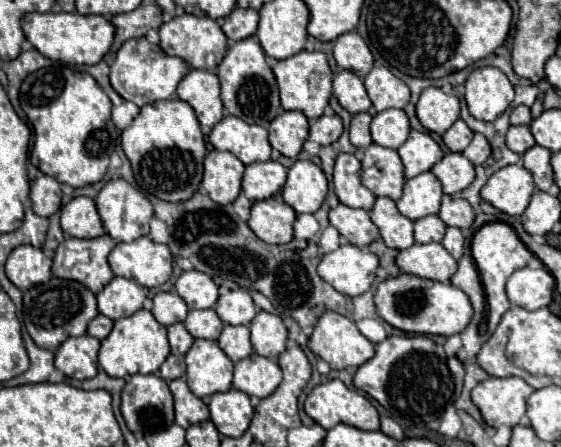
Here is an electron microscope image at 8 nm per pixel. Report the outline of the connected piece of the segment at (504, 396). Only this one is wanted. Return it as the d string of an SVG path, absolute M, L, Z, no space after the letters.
M489 378L473 388L471 398L489 426L513 428L525 416L527 398L533 392L535 388L521 378Z

